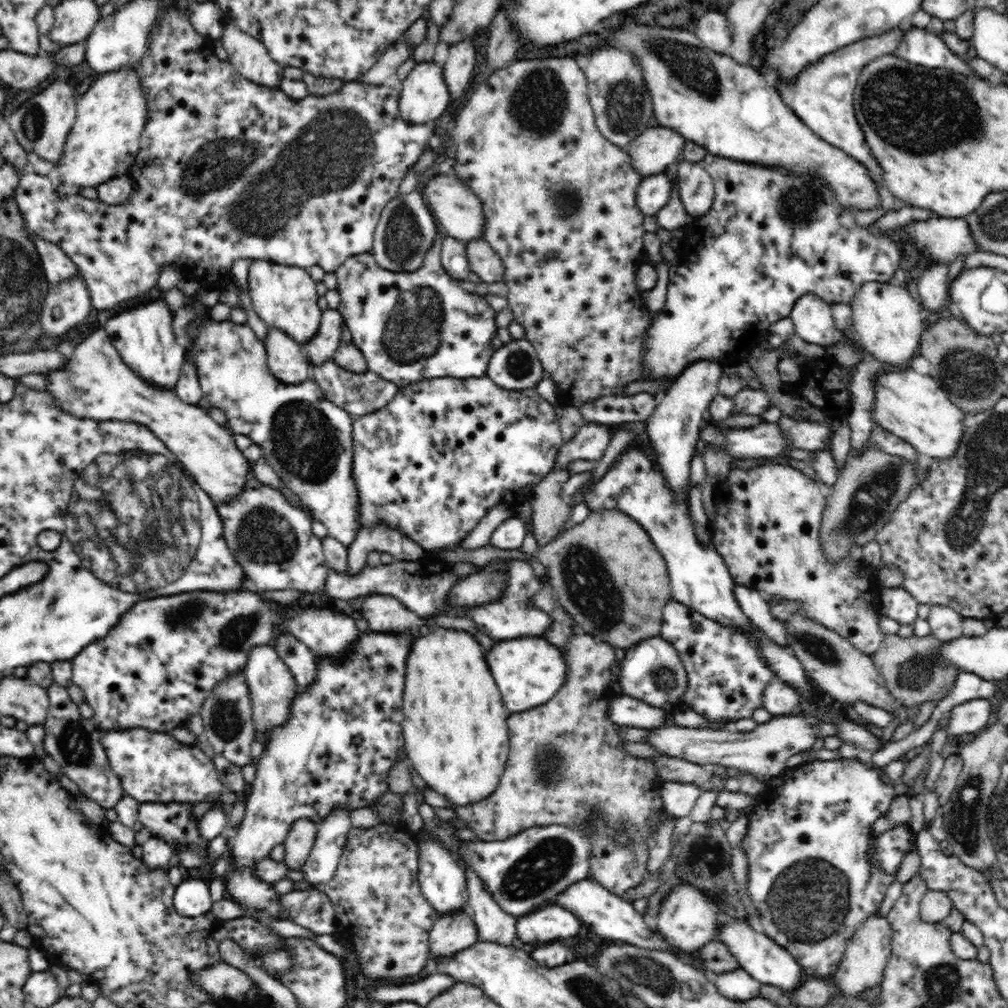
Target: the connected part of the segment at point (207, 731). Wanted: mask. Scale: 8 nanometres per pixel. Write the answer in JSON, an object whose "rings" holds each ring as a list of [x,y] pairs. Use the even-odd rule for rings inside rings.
{"rings":[[[238,671],[222,680],[203,702],[200,712],[203,718],[204,736],[218,754],[242,768],[252,762],[252,742],[254,742],[255,726],[252,721],[252,703],[248,691],[247,679],[243,671]]]}

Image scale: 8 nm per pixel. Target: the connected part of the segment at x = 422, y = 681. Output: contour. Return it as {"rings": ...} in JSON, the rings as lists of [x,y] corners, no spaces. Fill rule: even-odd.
{"rings":[[[435,627],[417,635],[406,660],[406,686],[402,709],[405,752],[410,766],[432,790],[439,792],[456,808],[480,802],[498,788],[510,750],[507,720],[512,714],[504,704],[501,692],[486,662],[486,650],[477,637],[466,631]]]}

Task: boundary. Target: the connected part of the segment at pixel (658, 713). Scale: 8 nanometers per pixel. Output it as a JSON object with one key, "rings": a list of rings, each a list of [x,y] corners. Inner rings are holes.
{"rings":[[[617,693],[610,702],[608,719],[612,724],[621,727],[662,728],[668,726],[667,712],[662,707],[652,706],[643,700]]]}

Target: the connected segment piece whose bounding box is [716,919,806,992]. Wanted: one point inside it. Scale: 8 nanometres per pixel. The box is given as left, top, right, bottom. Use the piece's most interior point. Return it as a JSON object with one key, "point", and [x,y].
{"point":[767,962]}

